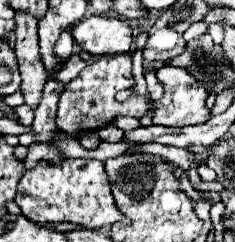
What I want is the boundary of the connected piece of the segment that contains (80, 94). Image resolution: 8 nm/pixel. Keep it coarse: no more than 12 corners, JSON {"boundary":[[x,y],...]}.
{"boundary":[[131,56],[89,62],[61,98],[57,126],[69,136],[97,132],[117,116],[143,118]]}

